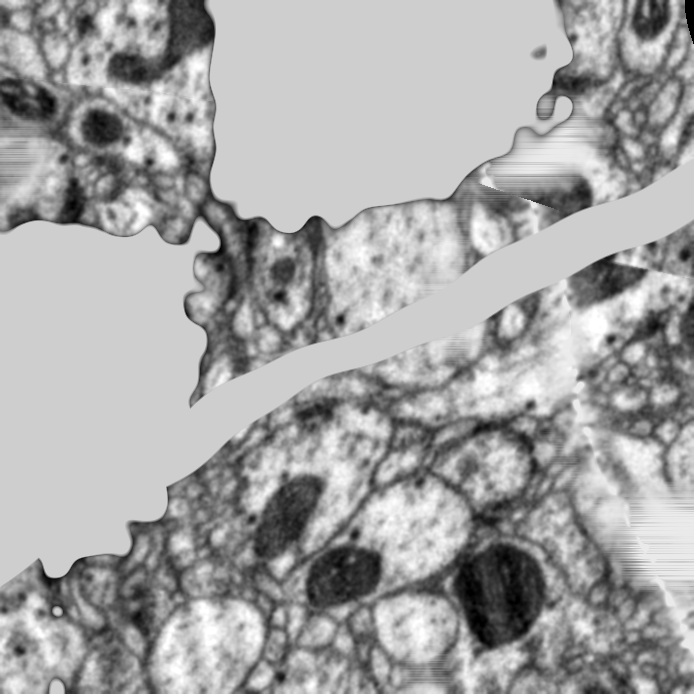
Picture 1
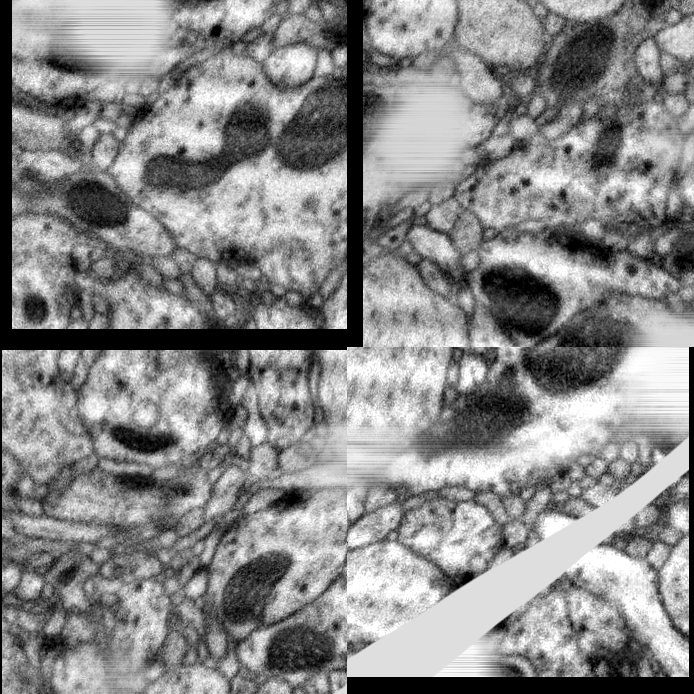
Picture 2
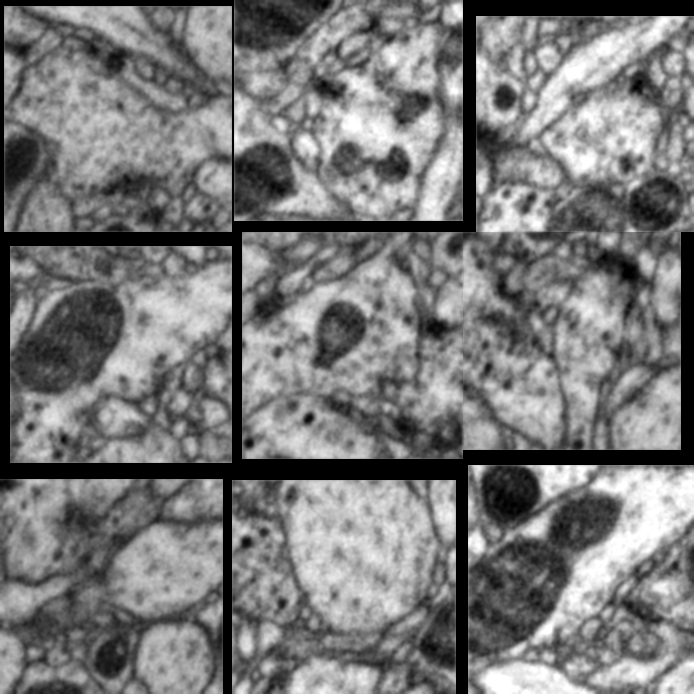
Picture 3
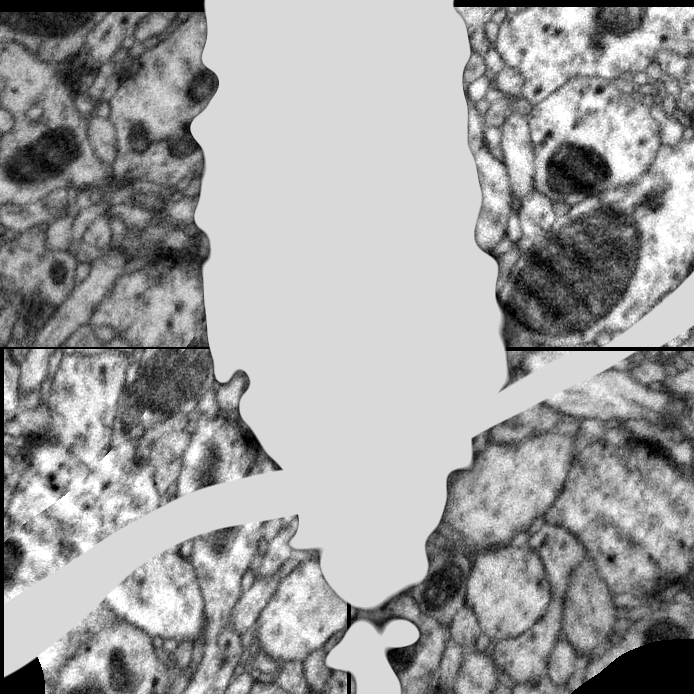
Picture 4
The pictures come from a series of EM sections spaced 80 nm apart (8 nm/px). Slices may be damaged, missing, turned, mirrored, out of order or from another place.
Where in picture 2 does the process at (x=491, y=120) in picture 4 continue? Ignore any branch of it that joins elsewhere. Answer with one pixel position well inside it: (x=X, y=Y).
(x=466, y=233)

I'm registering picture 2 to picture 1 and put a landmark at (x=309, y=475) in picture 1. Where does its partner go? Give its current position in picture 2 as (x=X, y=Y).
(x=277, y=553)

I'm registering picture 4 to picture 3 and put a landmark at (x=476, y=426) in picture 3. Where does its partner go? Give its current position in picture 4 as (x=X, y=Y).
(x=123, y=640)

